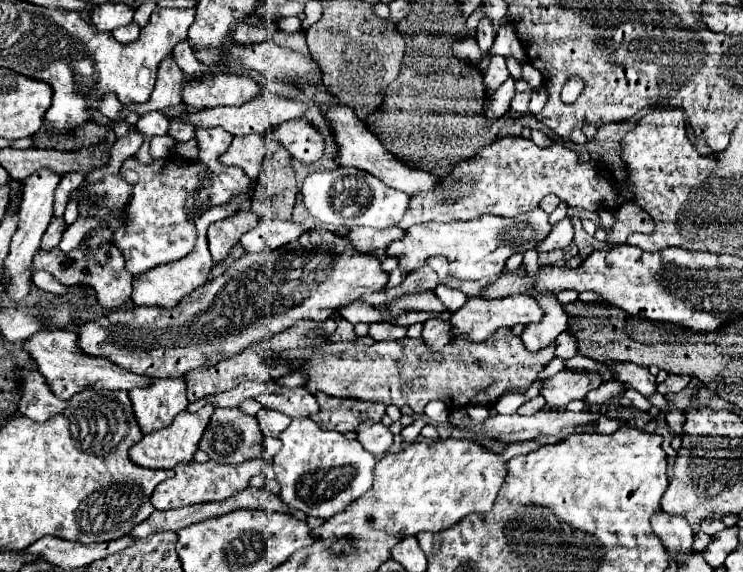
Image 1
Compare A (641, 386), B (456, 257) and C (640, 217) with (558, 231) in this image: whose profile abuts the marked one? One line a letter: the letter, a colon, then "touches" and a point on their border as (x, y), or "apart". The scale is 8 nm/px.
A: apart
B: touches (545, 237)
C: apart

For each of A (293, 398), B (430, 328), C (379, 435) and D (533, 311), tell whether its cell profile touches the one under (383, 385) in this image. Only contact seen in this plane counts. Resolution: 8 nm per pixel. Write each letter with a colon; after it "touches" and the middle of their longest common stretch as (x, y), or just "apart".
A: touches (308, 390)
B: touches (428, 347)
C: apart
D: touches (483, 339)

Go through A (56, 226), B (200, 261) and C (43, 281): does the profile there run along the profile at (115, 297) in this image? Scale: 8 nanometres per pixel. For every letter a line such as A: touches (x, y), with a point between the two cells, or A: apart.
A: touches (48, 251)
B: touches (132, 288)
C: touches (52, 275)

